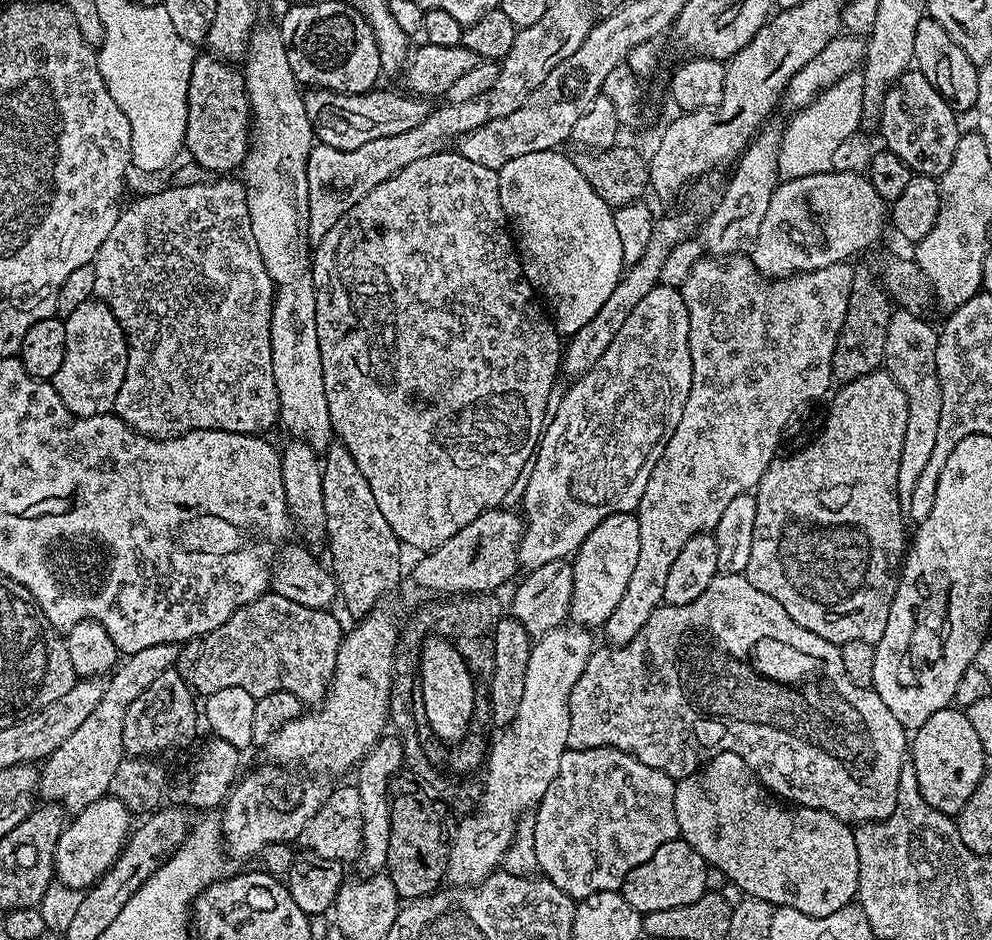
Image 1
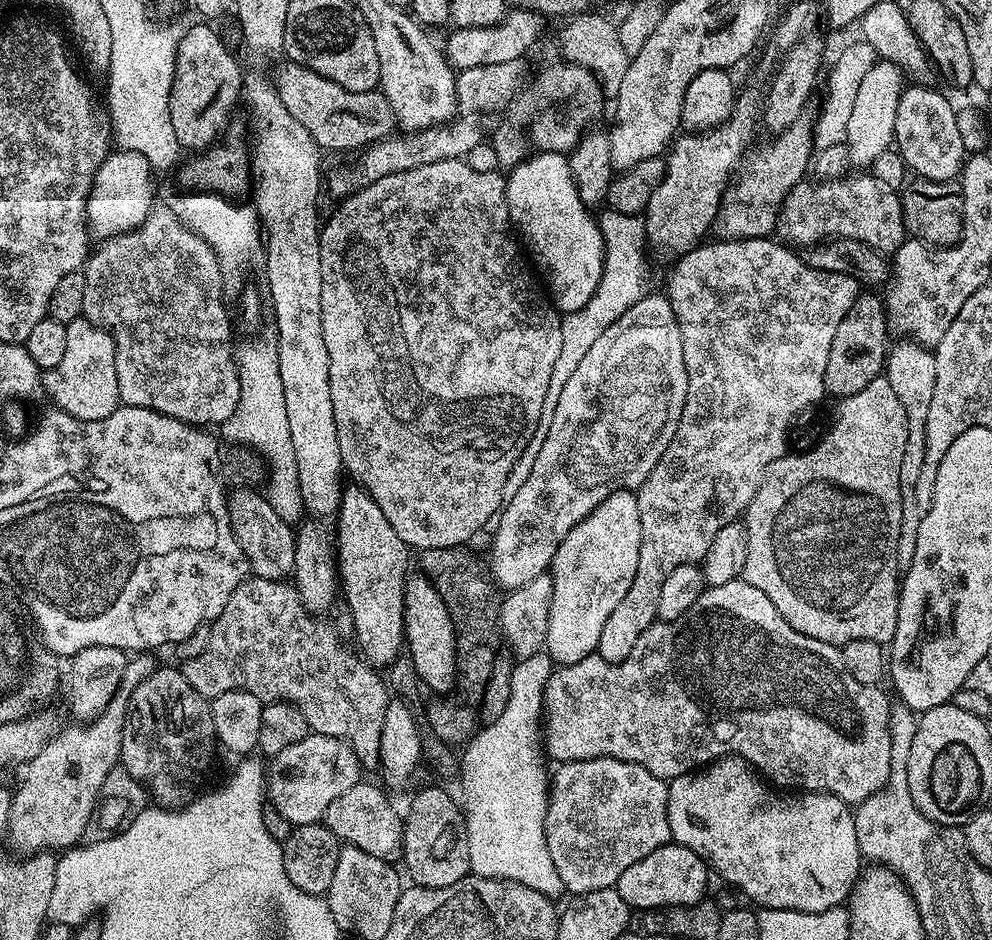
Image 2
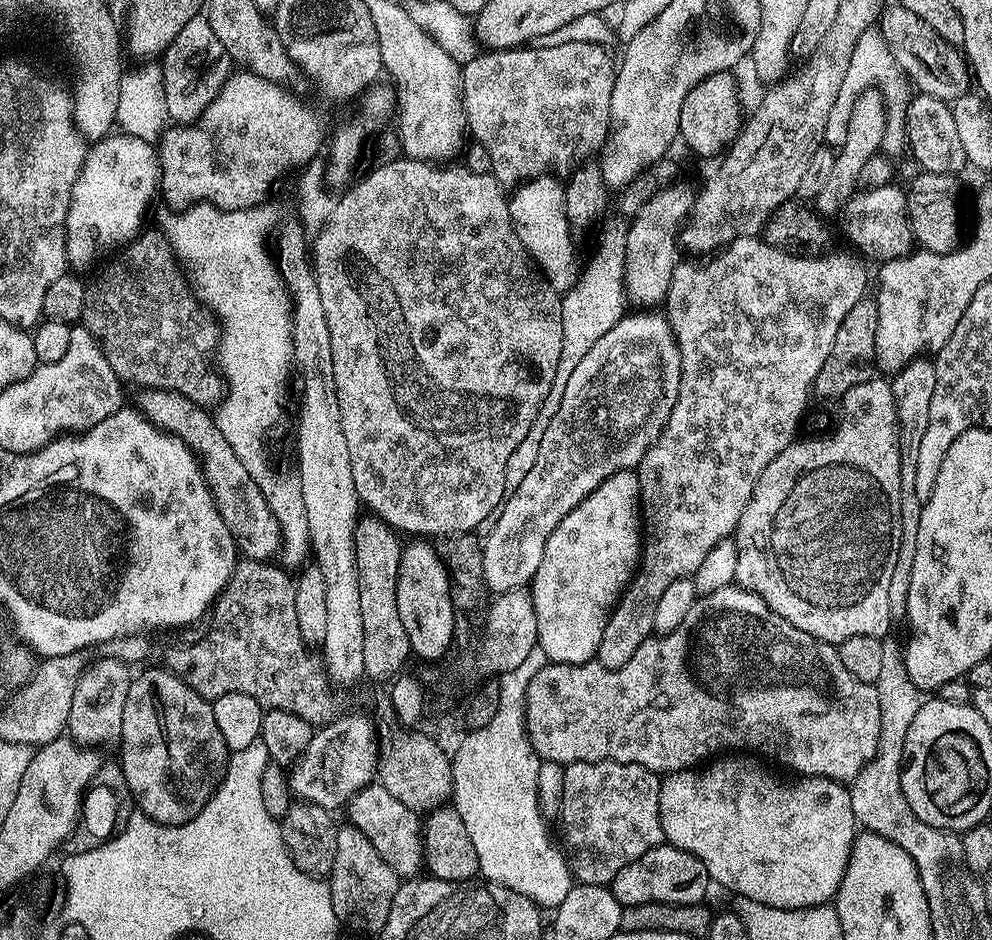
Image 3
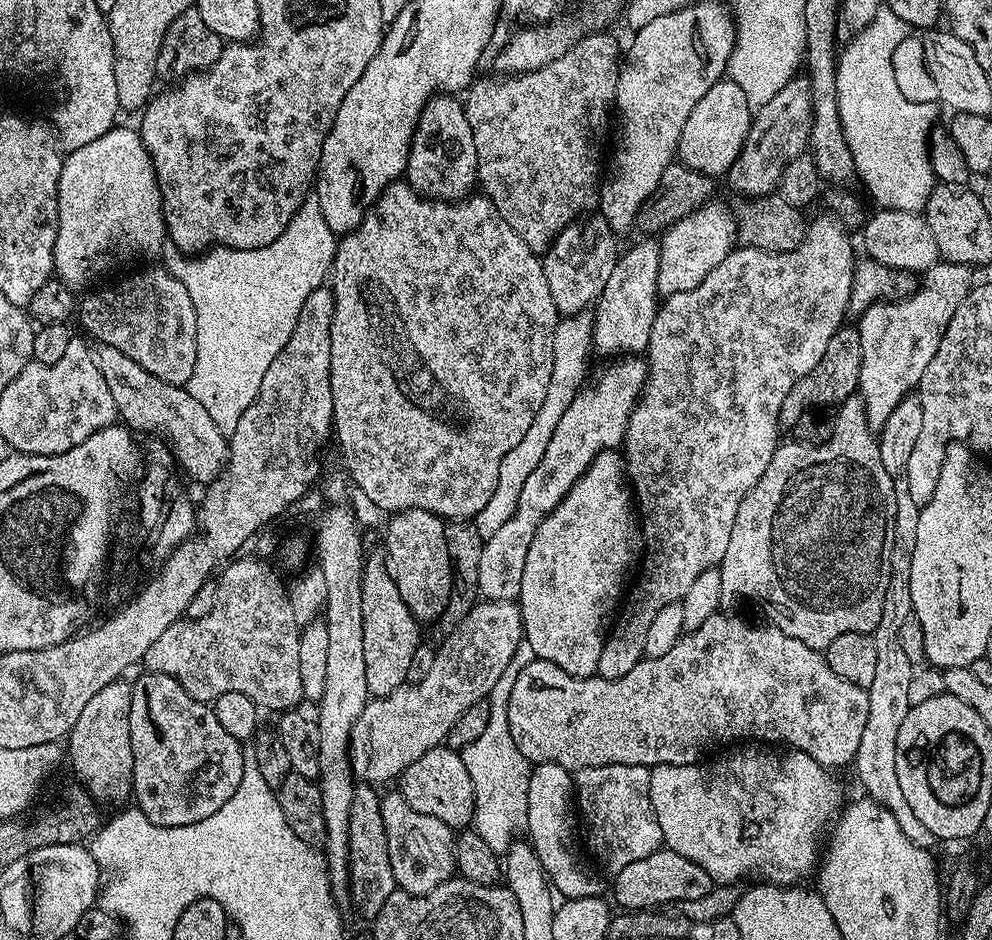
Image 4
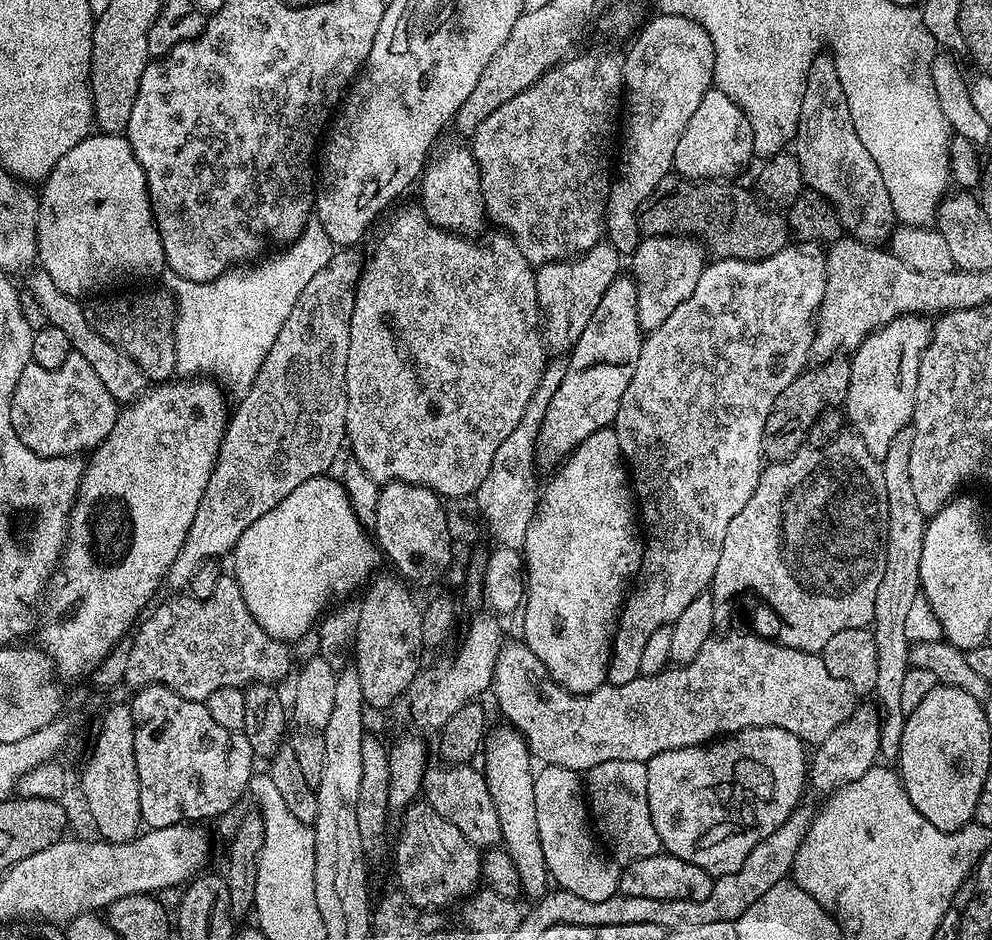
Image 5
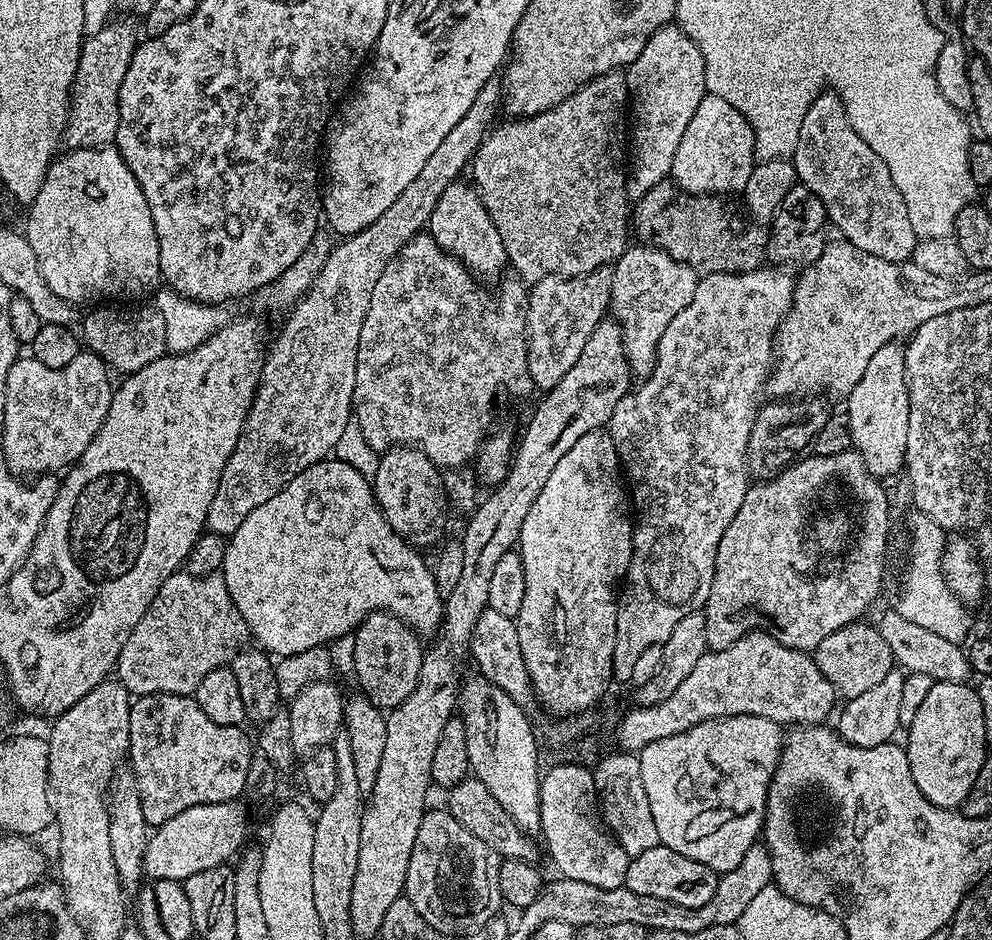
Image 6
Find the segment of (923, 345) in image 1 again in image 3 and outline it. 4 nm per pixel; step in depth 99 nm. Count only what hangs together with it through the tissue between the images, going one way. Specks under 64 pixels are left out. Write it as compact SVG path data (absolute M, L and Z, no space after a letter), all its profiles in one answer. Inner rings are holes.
M931 359L912 360L902 371L891 377L890 383L894 402L896 403L896 427L900 443L900 481L898 482L898 506L900 507L900 549L898 562L894 562L894 574L890 577L890 610L893 617L905 615L910 594L910 574L914 566L914 554L918 542L918 522L922 502L918 494L914 494L914 470L916 469L915 452L918 442L922 442L922 434L926 434L926 426L930 422L930 400L934 398L934 382L936 381L936 365Z

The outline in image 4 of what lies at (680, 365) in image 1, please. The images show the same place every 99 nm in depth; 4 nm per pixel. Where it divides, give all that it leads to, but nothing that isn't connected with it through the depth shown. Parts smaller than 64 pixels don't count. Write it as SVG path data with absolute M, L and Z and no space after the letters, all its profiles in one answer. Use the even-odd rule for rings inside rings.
M629 354L605 364L608 365L597 374L596 381L593 384L592 381L585 383L573 401L566 406L565 413L550 437L545 454L539 459L535 470L530 473L526 484L522 486L516 513L499 527L492 538L485 540L482 559L478 561L478 586L483 599L515 601L519 597L522 590L522 570L526 570L526 554L530 554L530 542L534 542L534 534L538 530L542 514L556 509L558 502L562 502L562 498L574 486L574 482L582 478L582 474L598 454L619 449L623 445L630 414L644 391L644 383L648 380L648 362L643 355Z

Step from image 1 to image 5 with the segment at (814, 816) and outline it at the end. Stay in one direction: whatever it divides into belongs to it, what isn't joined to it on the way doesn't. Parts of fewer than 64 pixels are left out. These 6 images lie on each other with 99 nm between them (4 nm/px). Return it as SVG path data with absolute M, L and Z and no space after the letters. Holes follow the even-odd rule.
M762 726L761 728L747 728L706 744L654 754L654 758L646 761L648 766L646 794L650 798L650 818L654 818L654 830L658 830L658 838L663 851L667 855L677 856L686 862L694 862L694 866L702 866L702 870L706 870L714 878L734 874L734 870L738 870L738 866L742 866L742 862L746 862L746 854L750 854L750 850L754 850L754 846L758 846L758 842L762 842L762 838L770 838L770 834L774 834L774 830L778 830L778 826L785 824L790 818L790 814L796 811L805 799L806 785L809 783L810 756L804 751L806 751L804 741L799 740L794 734L790 734L790 730L778 730L774 726Z

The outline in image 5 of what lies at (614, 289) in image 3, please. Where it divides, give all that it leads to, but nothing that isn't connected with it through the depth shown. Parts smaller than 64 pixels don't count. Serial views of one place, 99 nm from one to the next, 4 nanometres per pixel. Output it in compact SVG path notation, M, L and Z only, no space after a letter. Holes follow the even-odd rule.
M556 358L556 361L549 363L542 374L542 382L538 382L538 390L534 390L533 397L526 404L525 413L521 421L515 426L513 433L498 446L494 459L490 462L490 471L482 480L482 485L474 493L475 507L479 515L486 520L491 534L497 539L501 546L516 551L523 551L525 544L526 530L536 512L536 505L539 503L539 489L536 488L536 440L541 424L546 416L546 408L562 386L564 377L565 361Z

